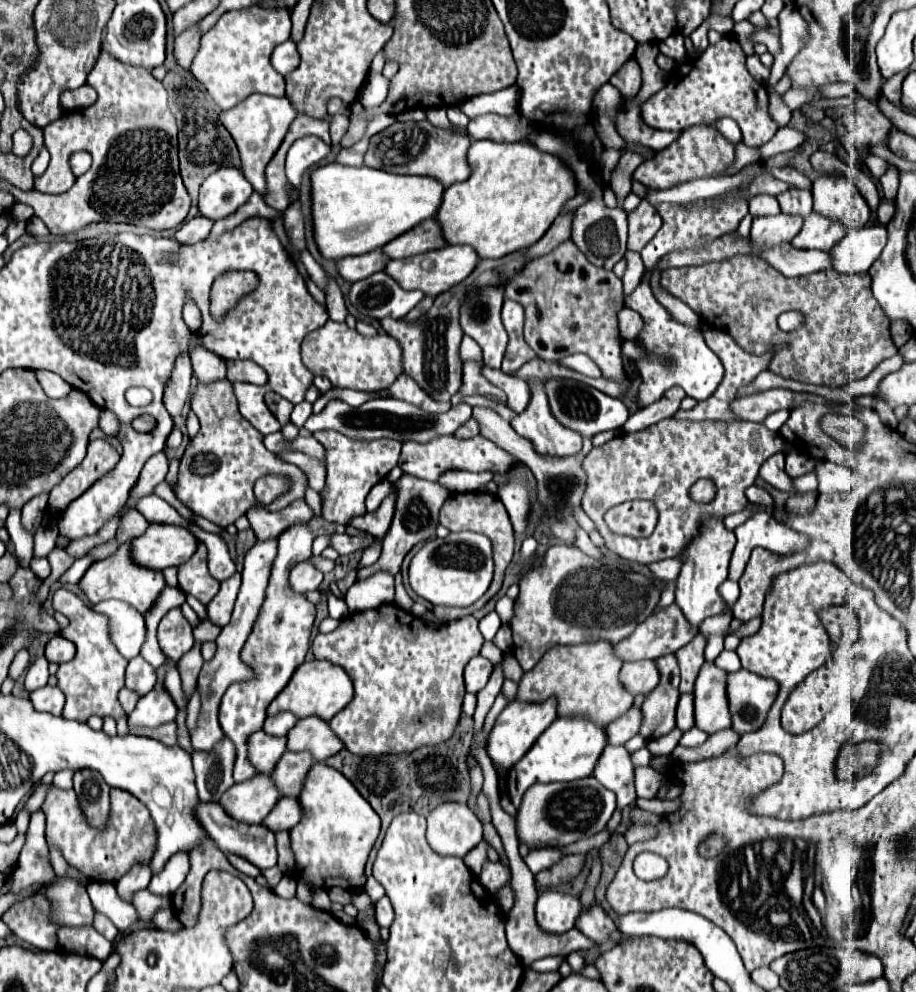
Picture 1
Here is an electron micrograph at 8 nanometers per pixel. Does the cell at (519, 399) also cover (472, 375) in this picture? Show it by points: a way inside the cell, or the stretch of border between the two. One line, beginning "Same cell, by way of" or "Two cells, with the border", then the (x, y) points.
Two cells, with the border (484, 366), (482, 373), (489, 382), (498, 386), (506, 394), (506, 403)

